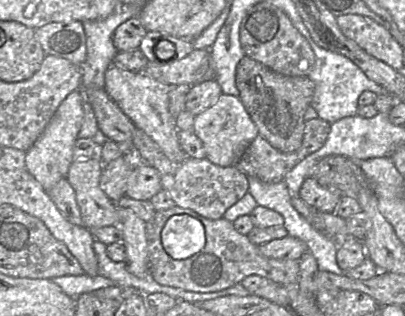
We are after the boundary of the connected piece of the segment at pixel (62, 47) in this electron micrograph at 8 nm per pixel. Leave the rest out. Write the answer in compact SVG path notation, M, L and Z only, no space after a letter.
M55 22L35 30L35 37L46 55L64 58L81 66L87 58L84 22Z

